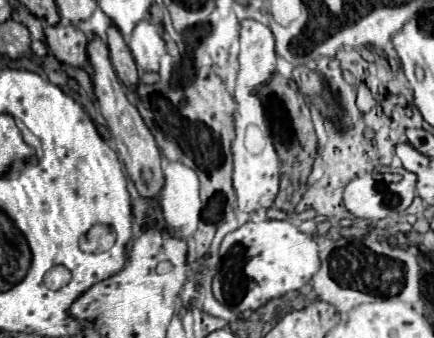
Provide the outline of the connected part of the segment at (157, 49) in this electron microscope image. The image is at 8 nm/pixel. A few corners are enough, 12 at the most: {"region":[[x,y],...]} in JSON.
{"region":[[146,21],[128,41],[136,65],[158,71],[166,45],[160,29]]}

